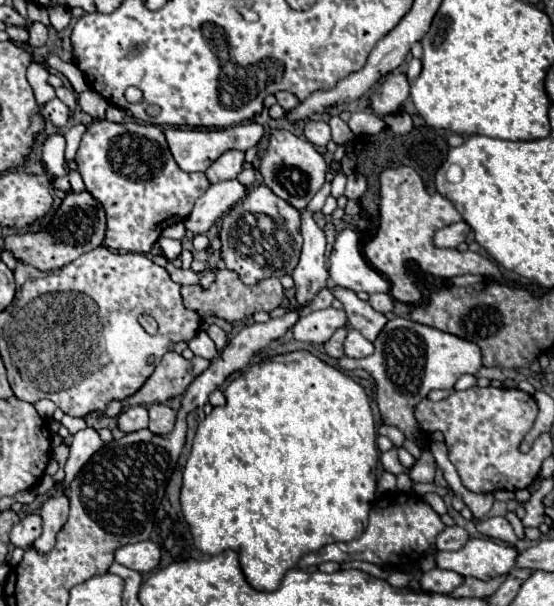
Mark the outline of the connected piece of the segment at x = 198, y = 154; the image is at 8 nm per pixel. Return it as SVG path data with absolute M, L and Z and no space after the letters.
M241 123L241 125L233 125L229 129L221 129L221 131L201 131L201 129L175 129L175 127L167 127L165 129L165 137L167 137L169 151L175 157L177 165L185 173L197 173L197 171L205 171L219 155L223 155L229 149L247 151L249 147L255 147L259 143L259 139L263 137L263 127L259 123Z

